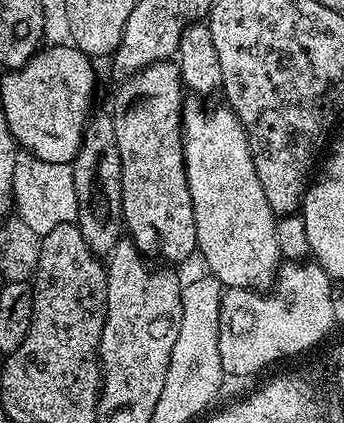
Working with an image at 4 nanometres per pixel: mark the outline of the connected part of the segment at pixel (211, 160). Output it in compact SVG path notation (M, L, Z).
M190 100L185 103L182 111L182 151L186 161L186 175L188 176L188 188L192 192L192 208L196 220L196 240L198 241L197 253L202 254L206 261L205 268L211 275L219 278L223 287L250 287L253 290L265 291L273 283L278 274L280 255L276 244L276 215L274 209L268 204L268 196L264 196L264 188L260 188L260 176L256 176L256 164L252 164L252 152L246 139L244 128L240 120L225 105L219 104L215 110L202 110L201 101Z

